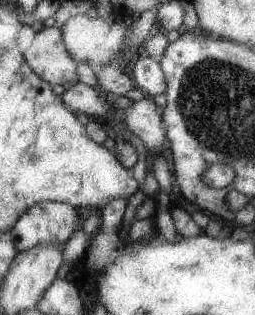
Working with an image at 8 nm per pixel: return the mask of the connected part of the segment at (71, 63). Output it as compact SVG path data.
M50 26L35 34L31 46L24 52L24 57L27 62L35 69L35 72L44 81L52 85L73 85L78 82L78 61L76 61L67 50L66 44L63 40L62 28Z

